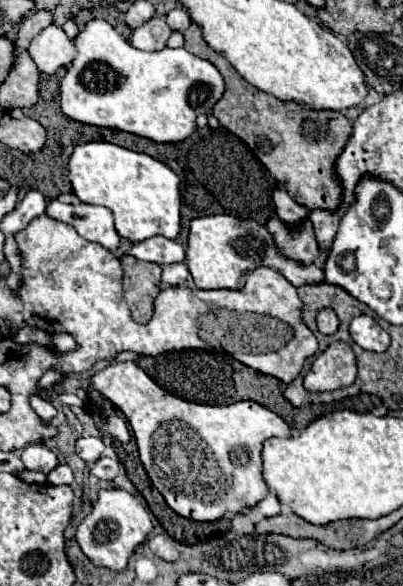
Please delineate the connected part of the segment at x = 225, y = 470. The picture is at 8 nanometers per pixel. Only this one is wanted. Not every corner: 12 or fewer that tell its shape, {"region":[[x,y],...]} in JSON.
{"region":[[137,363],[93,387],[127,417],[167,505],[193,521],[261,501],[255,401],[205,405]]}

